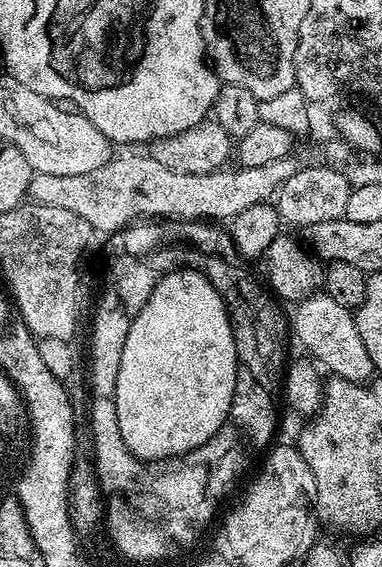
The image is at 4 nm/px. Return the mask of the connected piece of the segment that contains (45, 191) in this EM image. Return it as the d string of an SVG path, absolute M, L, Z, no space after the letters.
M148 154L118 155L108 164L82 175L34 173L28 195L34 202L75 212L87 220L94 231L117 232L143 217L225 222L251 208L251 204L269 202L285 181L301 170L302 159L295 157L272 160L262 167L237 168L234 174L229 168L203 174L174 172Z

